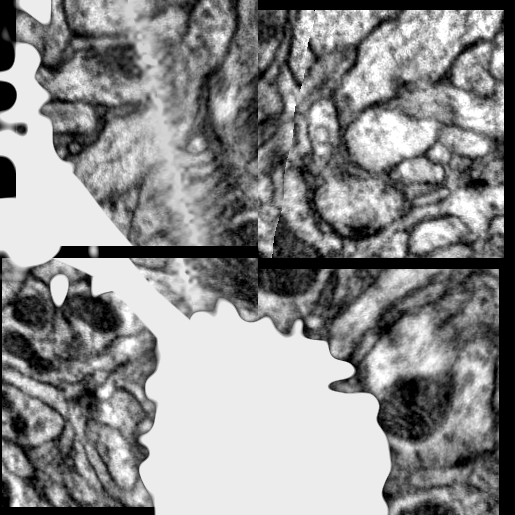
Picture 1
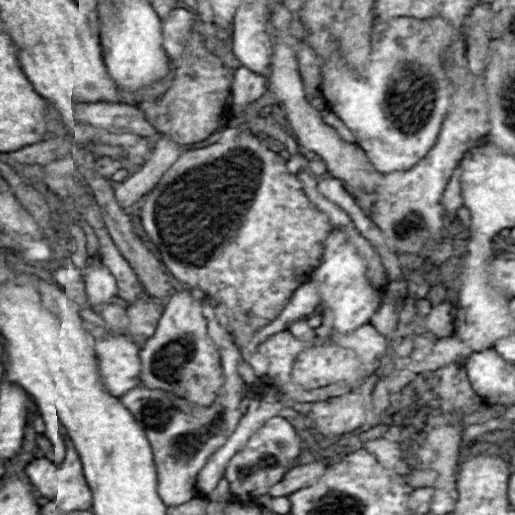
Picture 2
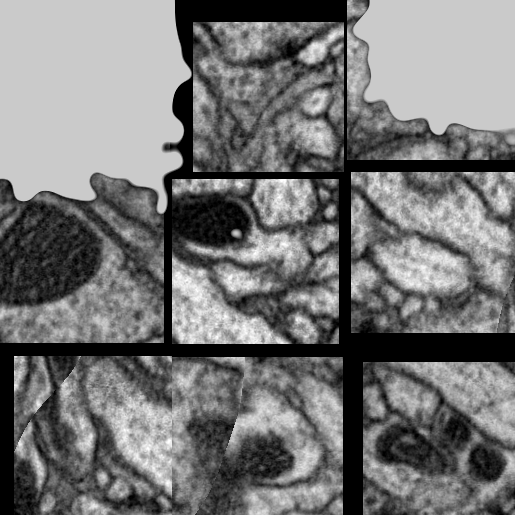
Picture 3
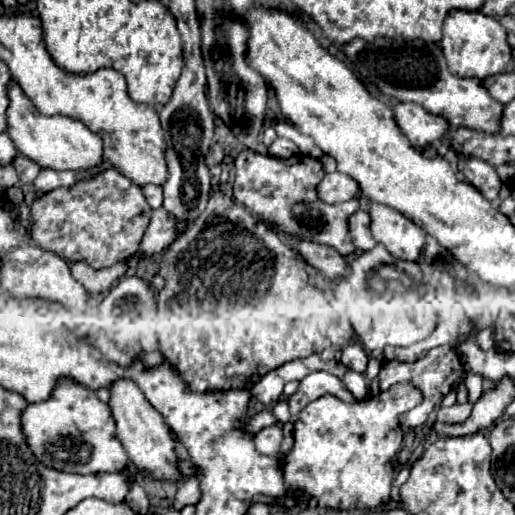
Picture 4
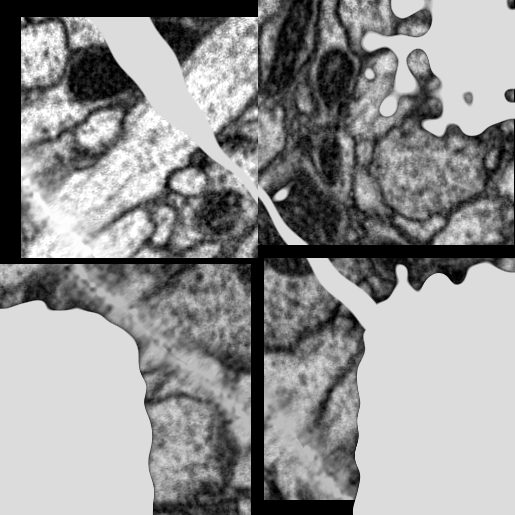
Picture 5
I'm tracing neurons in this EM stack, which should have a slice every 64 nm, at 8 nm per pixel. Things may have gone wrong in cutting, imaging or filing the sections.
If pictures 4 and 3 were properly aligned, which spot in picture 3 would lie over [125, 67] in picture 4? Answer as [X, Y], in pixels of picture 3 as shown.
[480, 185]

